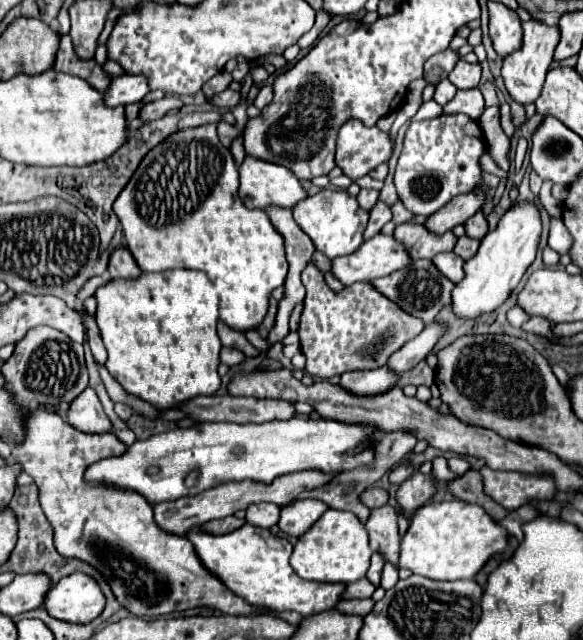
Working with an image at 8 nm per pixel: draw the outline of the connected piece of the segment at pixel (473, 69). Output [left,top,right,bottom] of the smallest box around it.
[449,60,481,90]

